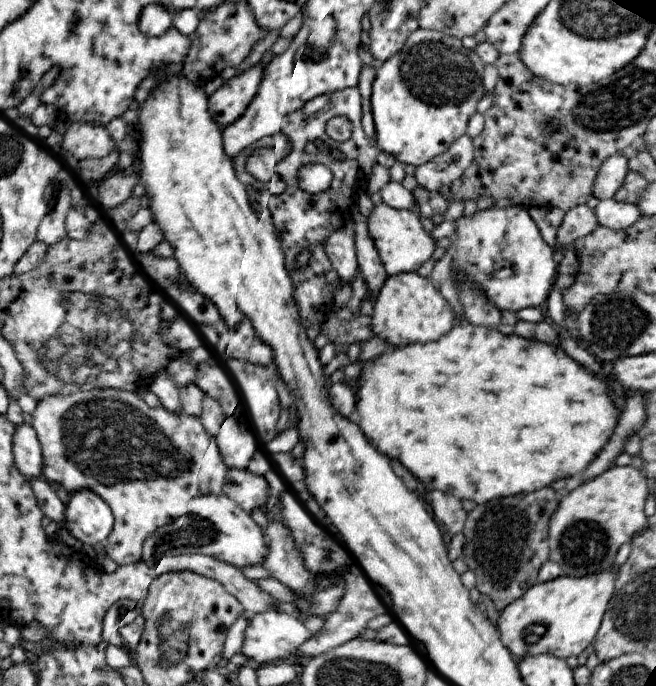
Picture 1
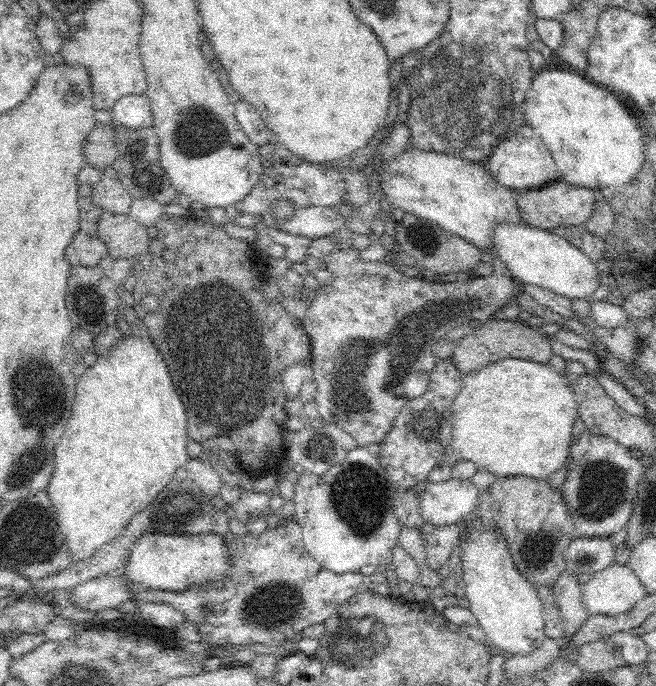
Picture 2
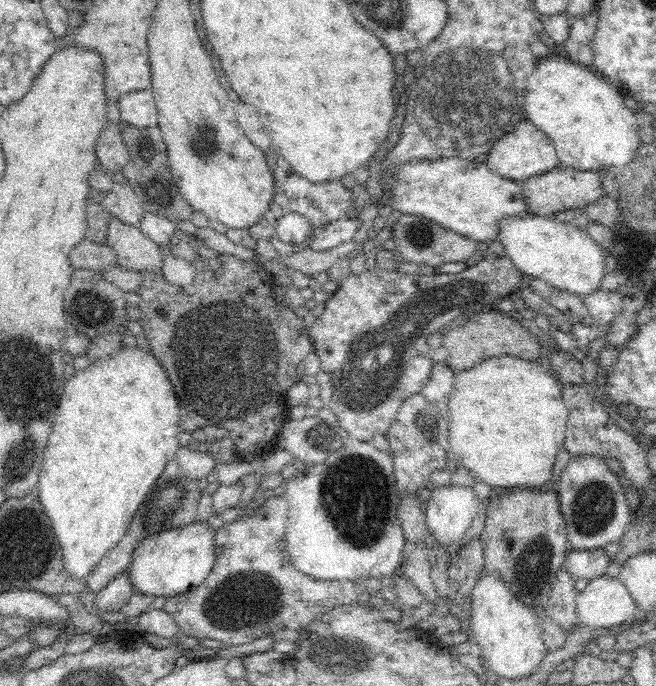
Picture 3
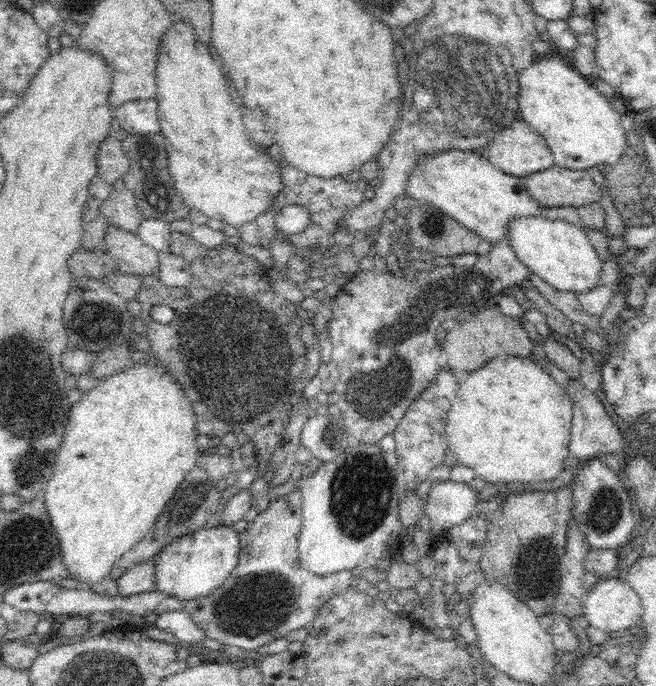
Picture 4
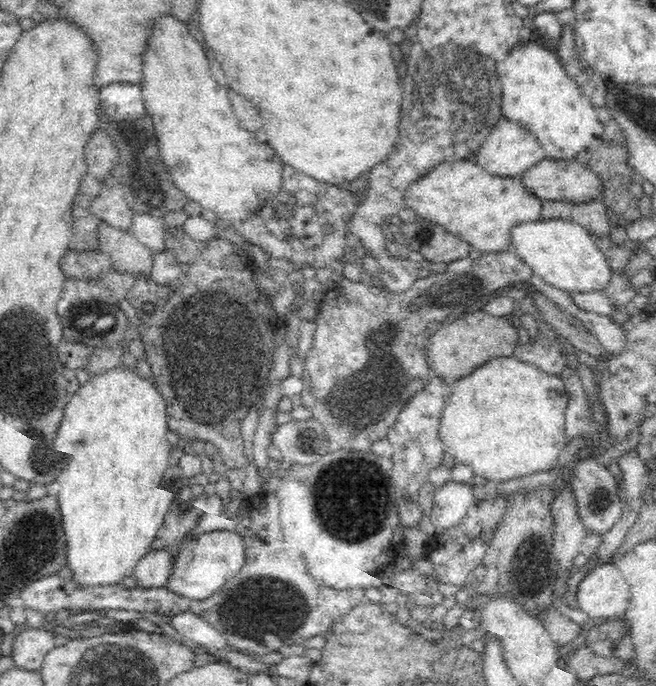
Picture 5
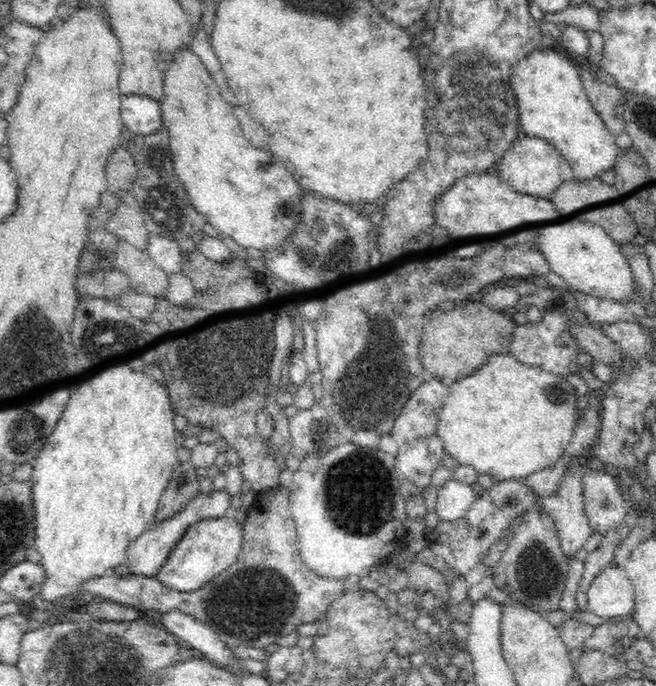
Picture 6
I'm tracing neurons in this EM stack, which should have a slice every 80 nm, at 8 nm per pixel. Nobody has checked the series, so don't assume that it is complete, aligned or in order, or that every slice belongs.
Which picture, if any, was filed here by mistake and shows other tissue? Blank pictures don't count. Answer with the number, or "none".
1

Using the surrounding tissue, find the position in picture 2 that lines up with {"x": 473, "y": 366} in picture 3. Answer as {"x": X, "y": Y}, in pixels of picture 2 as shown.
{"x": 480, "y": 372}

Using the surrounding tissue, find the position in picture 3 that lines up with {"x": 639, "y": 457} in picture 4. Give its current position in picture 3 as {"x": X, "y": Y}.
{"x": 633, "y": 458}

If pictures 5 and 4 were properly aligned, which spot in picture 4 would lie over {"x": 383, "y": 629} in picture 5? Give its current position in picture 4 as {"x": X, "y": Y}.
{"x": 365, "y": 615}

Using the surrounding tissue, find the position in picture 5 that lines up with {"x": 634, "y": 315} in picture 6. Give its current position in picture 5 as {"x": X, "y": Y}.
{"x": 622, "y": 312}

